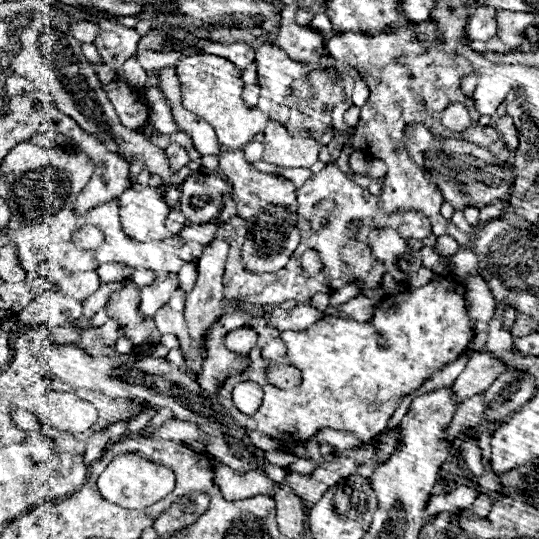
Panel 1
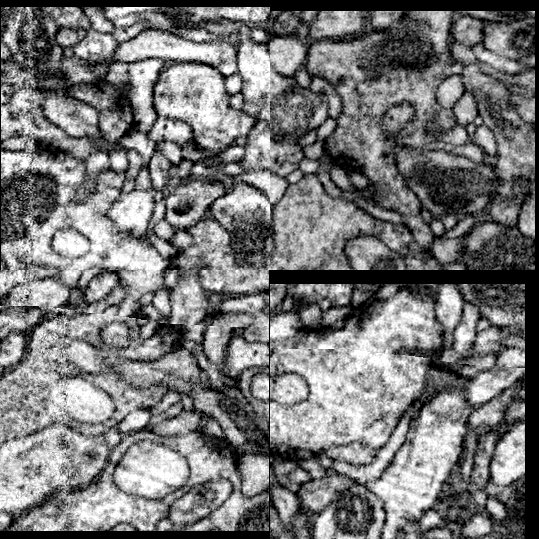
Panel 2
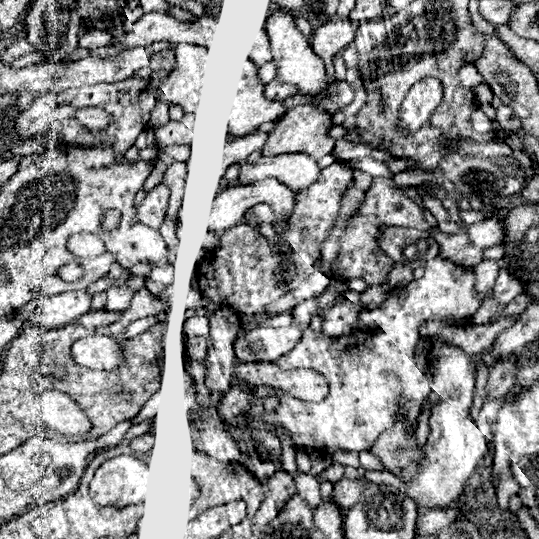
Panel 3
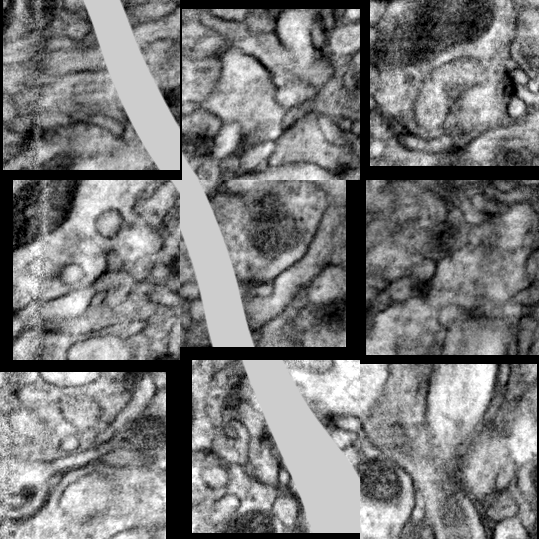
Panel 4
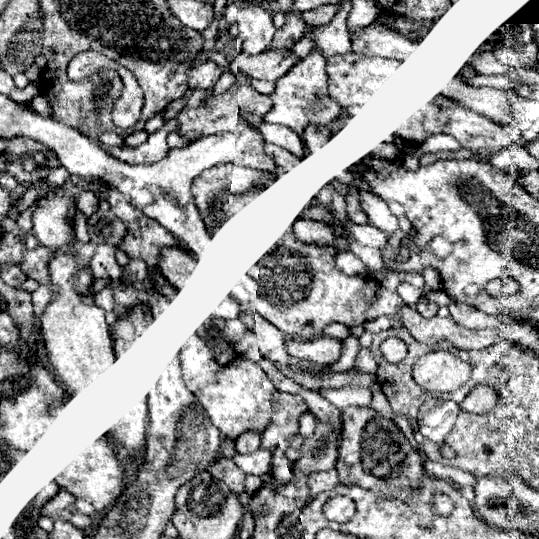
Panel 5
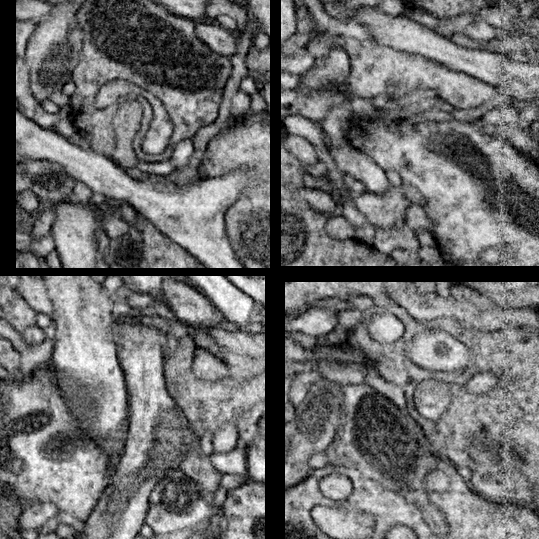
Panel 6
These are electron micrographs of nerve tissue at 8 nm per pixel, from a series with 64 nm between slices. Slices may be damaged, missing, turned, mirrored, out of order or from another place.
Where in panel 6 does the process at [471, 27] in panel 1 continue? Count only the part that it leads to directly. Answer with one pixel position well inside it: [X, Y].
[30, 9]

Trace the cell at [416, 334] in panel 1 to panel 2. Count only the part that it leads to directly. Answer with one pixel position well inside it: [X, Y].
[360, 385]

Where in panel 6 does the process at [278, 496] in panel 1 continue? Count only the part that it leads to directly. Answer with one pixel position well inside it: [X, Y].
[317, 417]

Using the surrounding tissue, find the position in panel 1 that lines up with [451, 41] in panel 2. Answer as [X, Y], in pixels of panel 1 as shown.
[474, 31]

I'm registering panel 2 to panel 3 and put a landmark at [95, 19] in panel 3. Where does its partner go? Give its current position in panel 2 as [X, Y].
[73, 16]

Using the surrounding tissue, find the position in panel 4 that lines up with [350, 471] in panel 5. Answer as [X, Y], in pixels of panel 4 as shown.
[205, 438]

